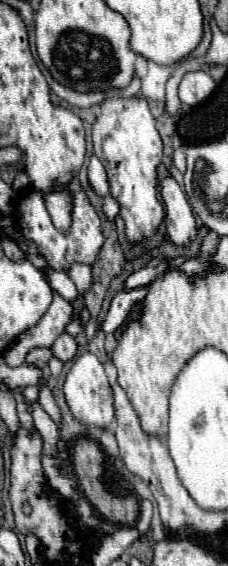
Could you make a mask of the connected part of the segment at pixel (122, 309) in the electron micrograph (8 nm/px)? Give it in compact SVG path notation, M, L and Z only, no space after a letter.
M138 286L138 288L132 288L132 290L120 290L114 298L112 298L112 304L110 304L110 310L108 310L108 316L102 324L102 330L108 334L108 332L116 332L124 320L128 318L130 310L142 302L142 298L146 298L146 290L148 286Z

